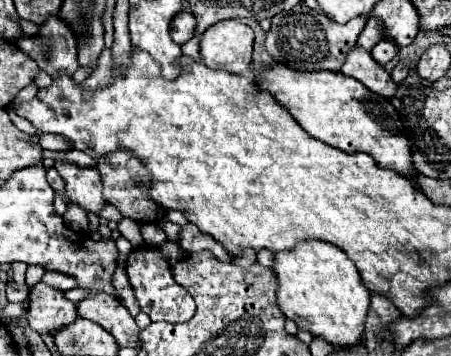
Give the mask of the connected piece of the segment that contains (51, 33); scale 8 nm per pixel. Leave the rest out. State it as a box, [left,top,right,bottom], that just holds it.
[17,16,79,78]

